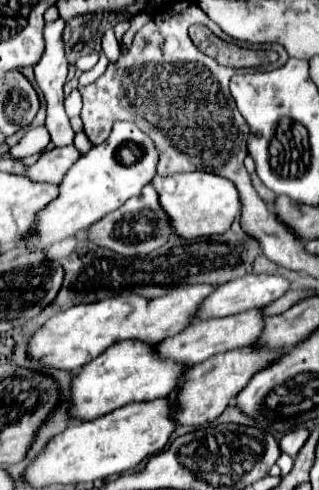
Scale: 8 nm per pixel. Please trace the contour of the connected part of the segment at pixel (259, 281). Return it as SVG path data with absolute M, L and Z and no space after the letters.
M247 274L219 286L197 312L197 320L221 318L239 314L251 308L261 308L275 302L289 290L291 282L283 276L257 276Z

